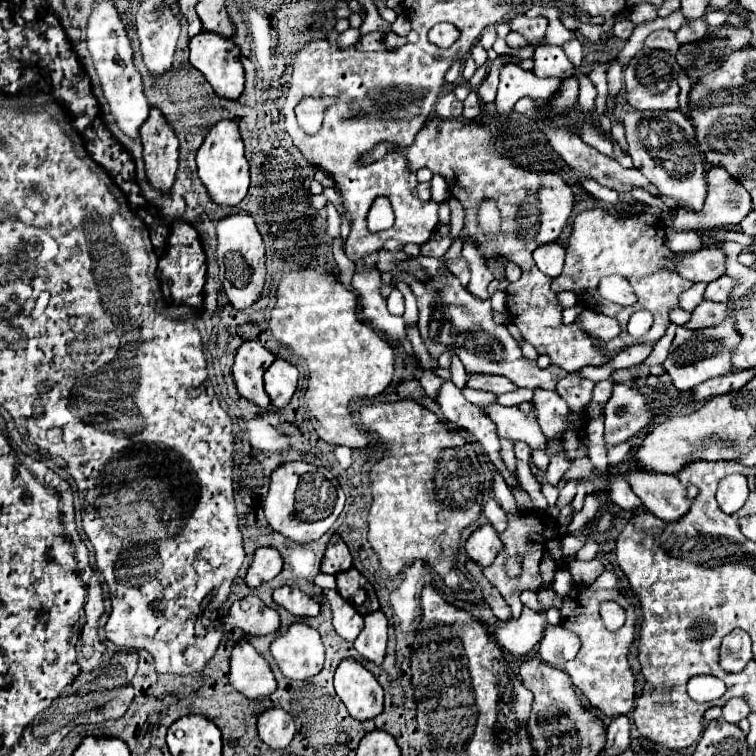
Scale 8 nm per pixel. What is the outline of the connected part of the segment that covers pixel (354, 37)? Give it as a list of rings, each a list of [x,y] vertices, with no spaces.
[[[349,28],[349,30],[345,30],[341,36],[339,36],[339,46],[343,46],[343,48],[349,48],[349,46],[355,46],[357,42],[359,42],[359,38],[361,38],[361,34],[359,34],[359,30],[355,30],[355,28]]]

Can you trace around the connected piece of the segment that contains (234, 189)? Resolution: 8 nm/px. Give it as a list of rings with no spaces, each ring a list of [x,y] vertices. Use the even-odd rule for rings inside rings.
[[[221,120],[209,130],[209,134],[205,136],[203,144],[197,150],[197,168],[199,168],[199,178],[207,186],[213,202],[221,206],[235,206],[245,198],[249,188],[249,162],[245,158],[243,140],[237,122]]]

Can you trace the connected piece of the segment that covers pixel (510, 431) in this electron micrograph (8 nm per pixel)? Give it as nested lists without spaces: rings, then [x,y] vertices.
[[[493,404],[493,406],[485,408],[485,412],[497,424],[499,438],[507,438],[507,440],[513,440],[513,442],[521,440],[521,442],[525,442],[525,444],[529,444],[531,448],[537,448],[537,450],[547,448],[547,438],[537,424],[535,410],[525,414],[517,406],[505,408],[501,404]]]

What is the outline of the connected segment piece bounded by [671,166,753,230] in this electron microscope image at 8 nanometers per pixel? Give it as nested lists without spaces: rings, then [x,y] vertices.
[[[713,166],[707,172],[707,200],[703,210],[697,214],[693,212],[685,212],[685,210],[677,210],[675,220],[671,224],[671,228],[683,228],[683,230],[711,230],[711,228],[719,228],[719,226],[737,226],[749,212],[753,210],[751,204],[751,196],[749,192],[721,166]]]

